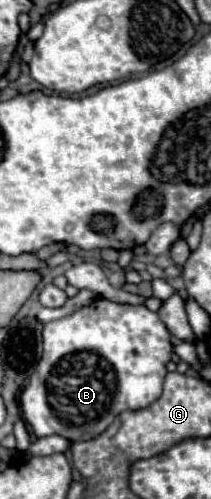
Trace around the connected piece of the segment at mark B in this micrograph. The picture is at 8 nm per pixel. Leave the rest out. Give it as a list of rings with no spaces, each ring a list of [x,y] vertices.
[[[95,298],[93,304],[43,326],[43,356],[19,394],[23,420],[37,438],[59,434],[69,442],[93,440],[101,436],[121,412],[143,410],[161,396],[167,374],[165,364],[171,360],[171,352],[171,336],[157,312],[151,312],[145,306]]]

